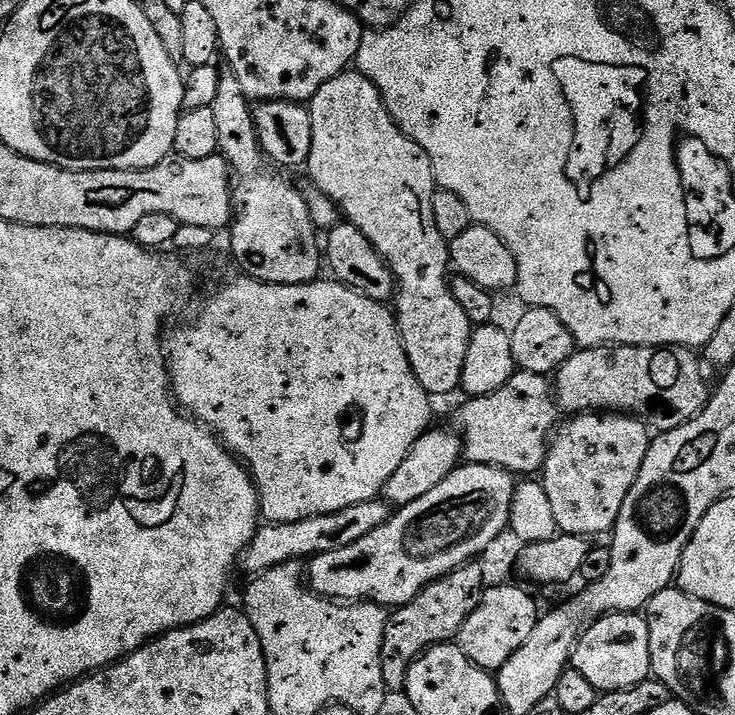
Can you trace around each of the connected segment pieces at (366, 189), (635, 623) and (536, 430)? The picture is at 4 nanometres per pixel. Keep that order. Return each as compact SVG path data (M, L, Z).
M359 70L339 72L325 82L312 96L310 111L312 145L306 172L316 183L313 184L315 191L325 192L336 203L343 219L358 226L358 230L366 234L368 241L387 262L396 279L394 315L406 358L410 358L410 366L429 397L448 396L460 388L462 366L466 362L466 350L470 346L474 325L452 293L450 244L442 238L442 234L438 234L434 210L430 207L430 198L437 190L430 158L418 142L410 139L397 126L374 82L367 80Z
M613 612L601 616L596 623L584 629L584 635L572 651L570 664L580 671L582 678L590 681L590 686L594 686L597 693L638 686L638 682L652 676L647 619L635 612Z
M518 370L494 394L465 401L456 420L460 423L462 456L467 463L489 464L513 474L536 474L543 469L550 437L558 424L554 388L547 375Z

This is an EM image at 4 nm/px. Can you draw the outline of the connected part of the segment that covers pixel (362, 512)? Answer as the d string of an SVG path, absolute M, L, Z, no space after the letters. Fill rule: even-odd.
M383 498L354 502L354 506L346 506L346 510L338 510L321 516L311 516L298 522L289 524L269 524L257 527L254 538L242 553L242 568L251 574L259 574L270 570L278 564L300 562L305 558L320 556L330 550L342 550L358 538L366 538L370 530L378 530L378 526L385 524L392 517L393 505Z

